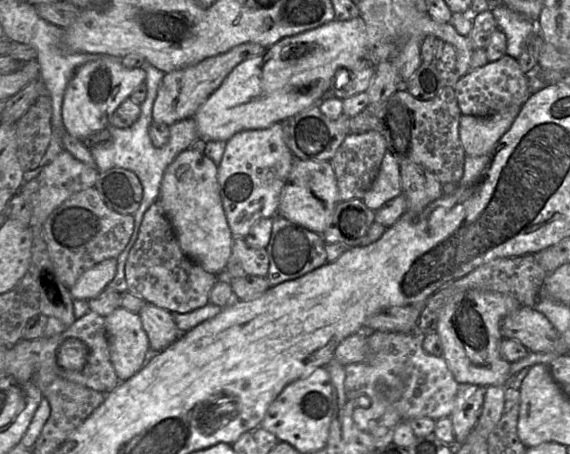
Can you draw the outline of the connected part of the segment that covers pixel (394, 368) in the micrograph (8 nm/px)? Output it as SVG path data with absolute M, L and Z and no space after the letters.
M371 331L367 337L370 348L369 359L366 362L344 366L346 405L353 403L352 419L361 431L368 432L371 423L376 422L388 409L397 409L403 421L420 417L429 417L433 420L450 417L459 384L443 357L436 357L424 351L422 340L423 336L418 331L408 333Z

